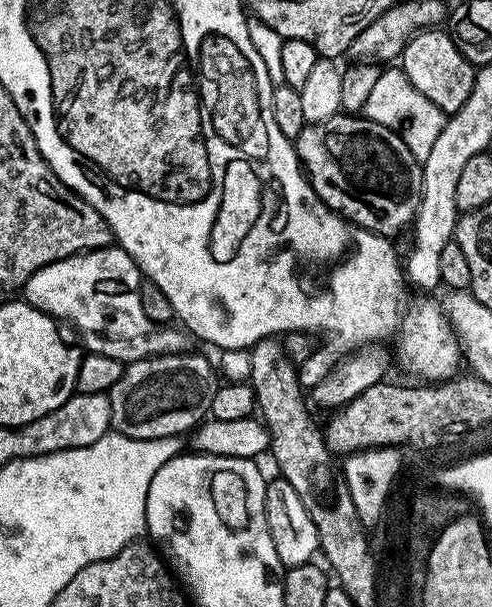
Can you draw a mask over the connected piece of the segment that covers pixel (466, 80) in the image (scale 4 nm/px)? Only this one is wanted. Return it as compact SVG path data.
M444 29L421 30L413 35L403 48L399 68L407 80L411 80L411 84L415 84L415 88L419 88L419 92L447 116L463 108L467 96L471 96L475 67L461 55L459 48L455 48L453 38Z

